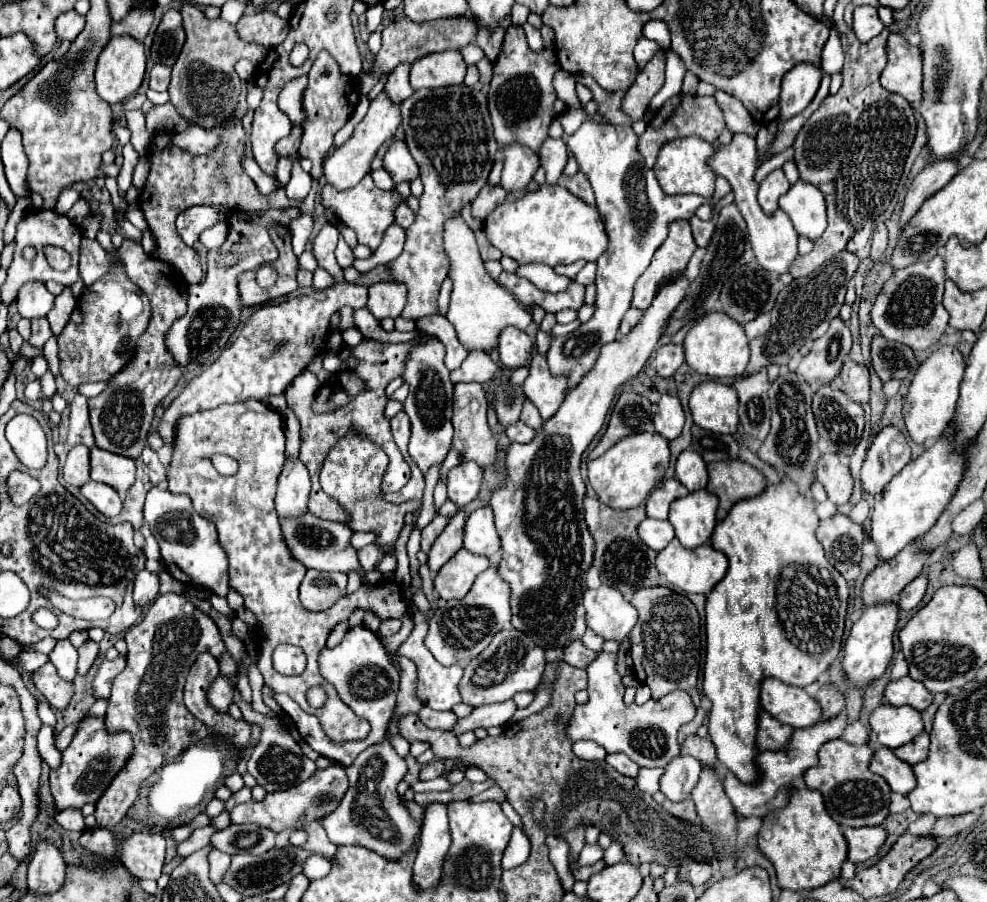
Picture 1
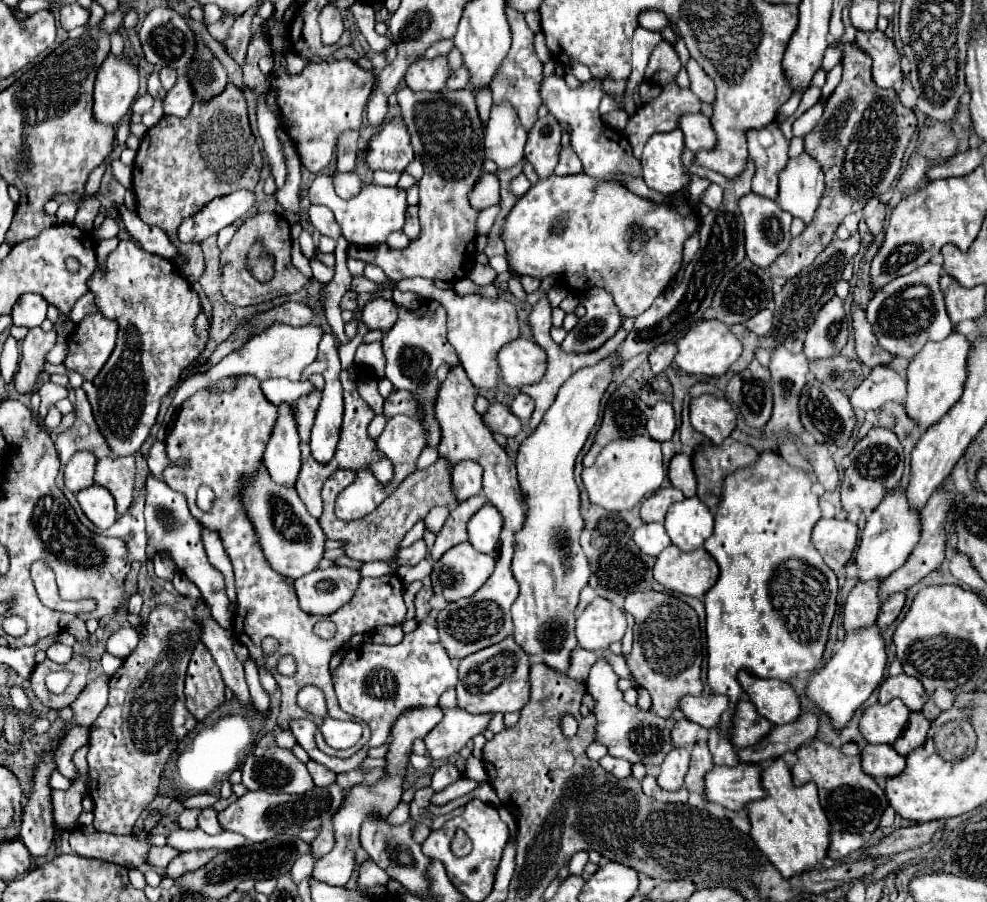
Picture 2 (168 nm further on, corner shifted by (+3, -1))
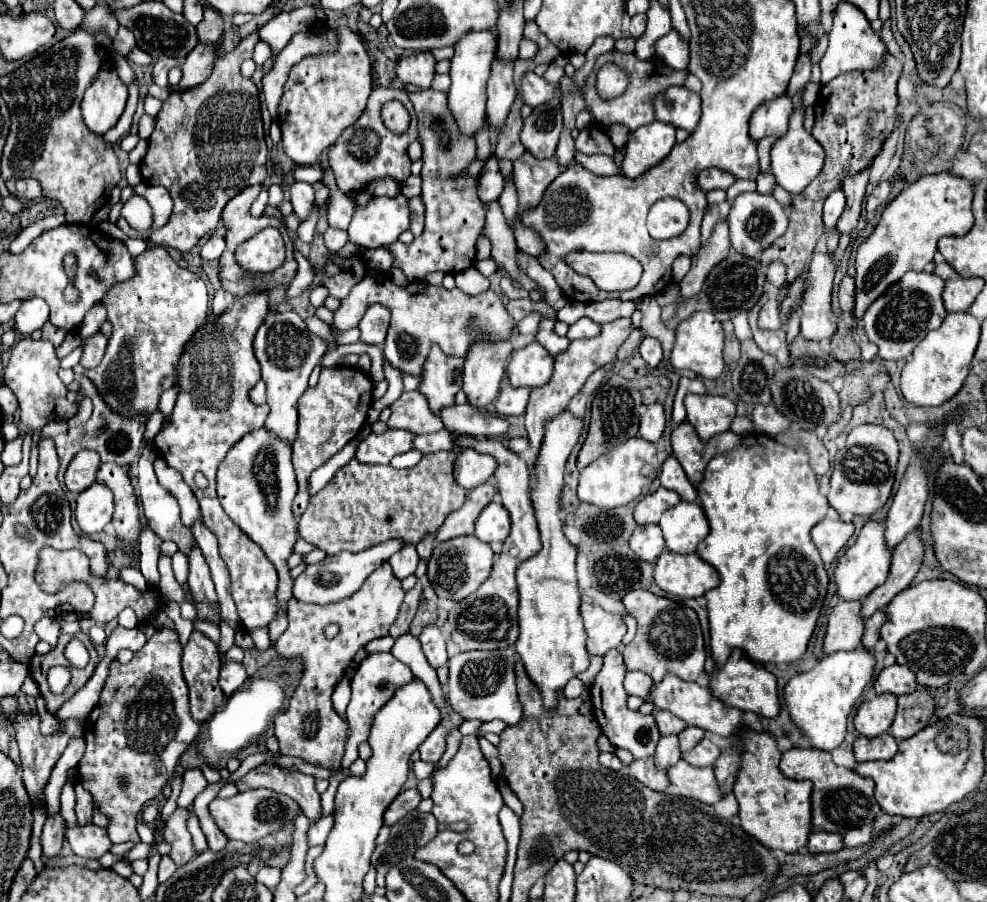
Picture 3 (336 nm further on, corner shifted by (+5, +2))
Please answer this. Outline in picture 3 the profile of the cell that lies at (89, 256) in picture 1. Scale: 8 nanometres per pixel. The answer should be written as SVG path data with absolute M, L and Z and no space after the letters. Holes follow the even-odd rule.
M152 247L136 257L136 275L116 287L102 301L114 331L106 355L96 369L86 371L104 401L122 415L156 411L160 393L174 387L176 365L194 331L208 321L208 291L204 281L182 269L166 249Z

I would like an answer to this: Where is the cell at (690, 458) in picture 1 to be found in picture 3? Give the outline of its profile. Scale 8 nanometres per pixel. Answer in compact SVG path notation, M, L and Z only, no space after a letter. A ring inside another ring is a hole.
M668 457L664 461L662 471L660 471L660 483L664 489L676 491L682 501L696 501L696 497L698 497L694 485L688 481L688 477L676 457Z

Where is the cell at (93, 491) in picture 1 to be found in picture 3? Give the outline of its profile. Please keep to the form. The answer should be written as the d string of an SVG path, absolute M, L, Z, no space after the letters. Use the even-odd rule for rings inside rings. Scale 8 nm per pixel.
M94 483L76 499L76 521L82 533L100 533L110 523L112 513L112 491L100 483Z

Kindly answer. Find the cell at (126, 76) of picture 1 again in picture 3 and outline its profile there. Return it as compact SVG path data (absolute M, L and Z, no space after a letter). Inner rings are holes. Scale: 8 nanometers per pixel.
M114 69L100 71L82 99L82 117L86 127L96 135L104 135L118 123L126 107L126 99L128 89L118 79L118 73Z

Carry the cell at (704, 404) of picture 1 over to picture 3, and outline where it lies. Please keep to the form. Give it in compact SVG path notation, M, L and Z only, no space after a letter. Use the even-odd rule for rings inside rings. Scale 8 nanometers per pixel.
M686 395L686 417L702 441L730 429L736 417L736 405L728 397L718 395Z

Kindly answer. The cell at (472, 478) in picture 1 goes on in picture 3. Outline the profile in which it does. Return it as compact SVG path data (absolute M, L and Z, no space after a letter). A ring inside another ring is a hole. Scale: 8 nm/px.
M462 449L454 463L454 479L464 489L474 489L486 483L496 471L496 467L498 463L492 455L482 455L474 449Z

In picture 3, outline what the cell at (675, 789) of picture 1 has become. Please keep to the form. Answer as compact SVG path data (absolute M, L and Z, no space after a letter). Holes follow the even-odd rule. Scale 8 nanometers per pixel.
M676 735L660 737L658 747L656 747L656 765L658 765L660 769L668 769L670 765L676 765L678 759L680 759L678 737L676 737Z

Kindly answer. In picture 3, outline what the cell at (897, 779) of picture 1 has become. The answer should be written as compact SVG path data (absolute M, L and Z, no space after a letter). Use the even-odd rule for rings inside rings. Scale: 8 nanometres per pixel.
M890 733L874 739L860 735L854 741L856 761L888 761L896 755L896 751L898 751L898 741Z

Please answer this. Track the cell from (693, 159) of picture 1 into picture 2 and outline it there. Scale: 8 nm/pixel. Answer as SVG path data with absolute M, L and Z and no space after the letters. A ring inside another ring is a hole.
M678 128L666 134L652 134L644 146L644 154L640 160L646 186L662 194L688 190L692 176L682 164L684 148L684 132Z

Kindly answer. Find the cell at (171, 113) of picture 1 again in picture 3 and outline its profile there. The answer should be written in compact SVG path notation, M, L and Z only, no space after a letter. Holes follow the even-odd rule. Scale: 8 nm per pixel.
M198 43L194 47L194 51L188 53L188 57L182 65L184 75L182 75L182 81L180 81L180 91L196 87L210 77L212 69L214 69L214 61L216 61L212 49L214 49L214 45Z

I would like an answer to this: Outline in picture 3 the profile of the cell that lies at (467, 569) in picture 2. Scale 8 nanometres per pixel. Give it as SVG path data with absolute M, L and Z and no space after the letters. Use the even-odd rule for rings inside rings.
M476 535L442 541L434 547L432 559L428 563L428 579L438 597L462 601L488 579L492 571L492 559L494 559L492 547L488 543L480 543Z

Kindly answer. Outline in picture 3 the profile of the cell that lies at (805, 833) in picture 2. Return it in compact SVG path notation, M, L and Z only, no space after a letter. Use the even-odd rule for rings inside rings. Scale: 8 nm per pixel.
M744 727L742 731L738 731L738 735L742 743L742 763L738 769L738 777L734 781L734 797L740 805L742 829L746 829L748 835L756 837L768 849L780 849L784 853L802 853L806 849L808 835L812 831L812 807L810 807L812 783L810 781L790 781L780 773L778 763L780 763L782 753L776 747L776 739L768 731L758 733L750 727Z

